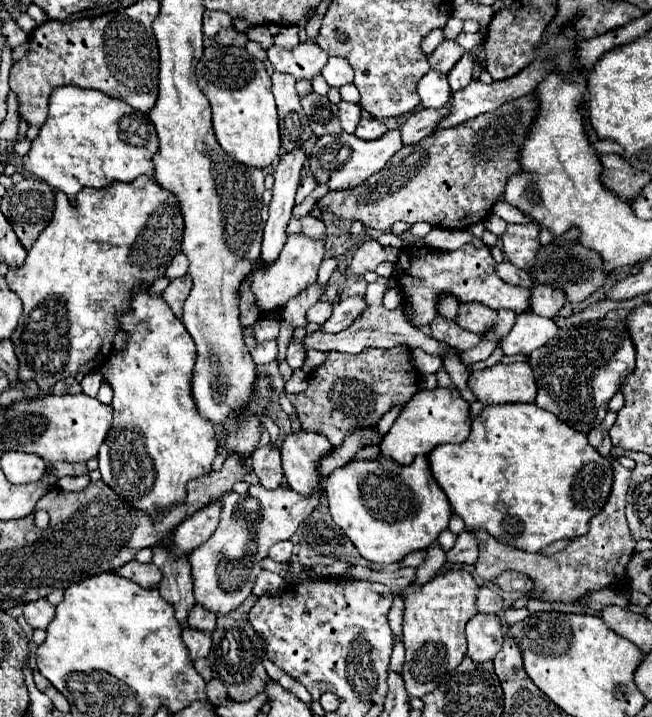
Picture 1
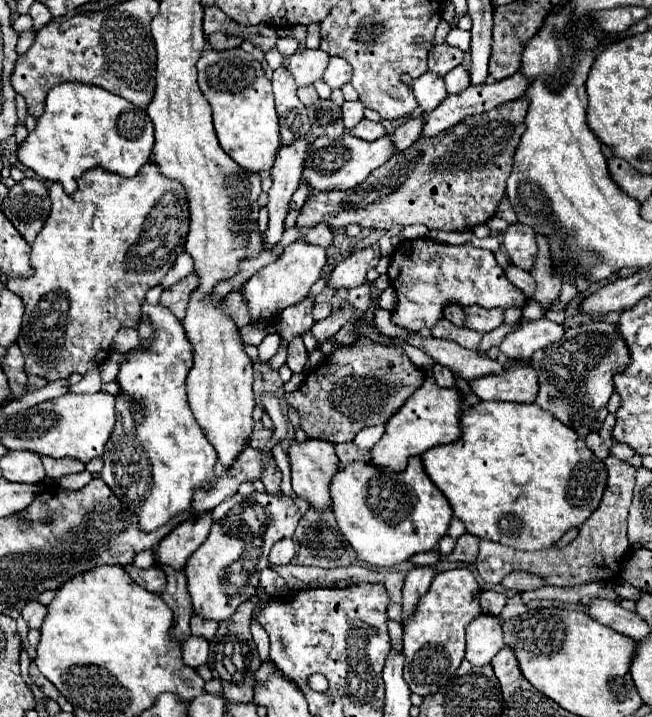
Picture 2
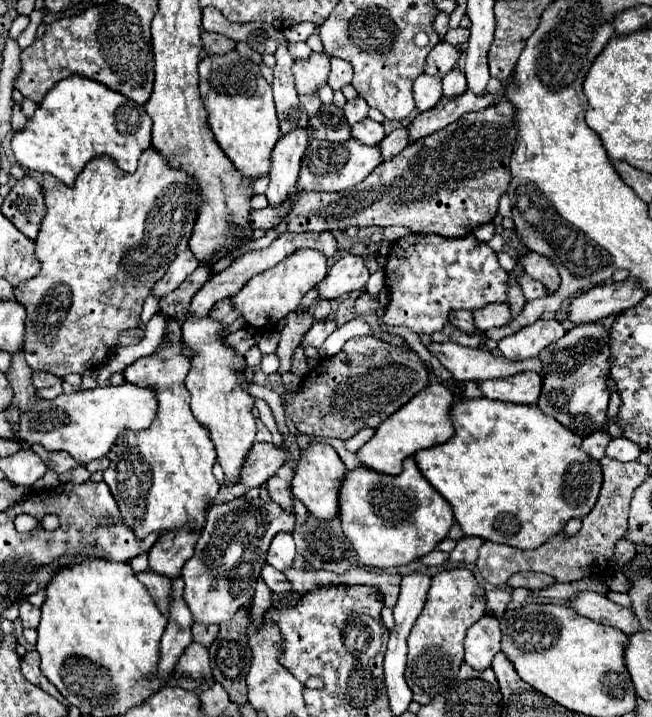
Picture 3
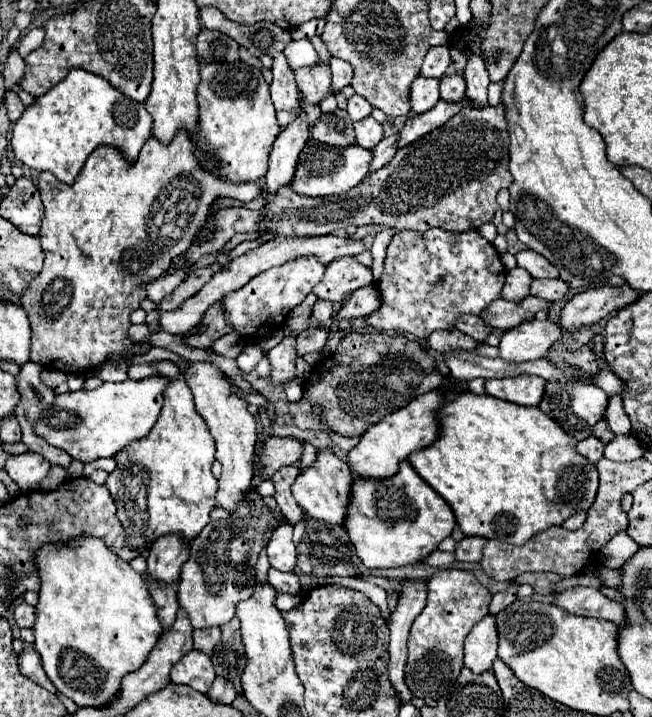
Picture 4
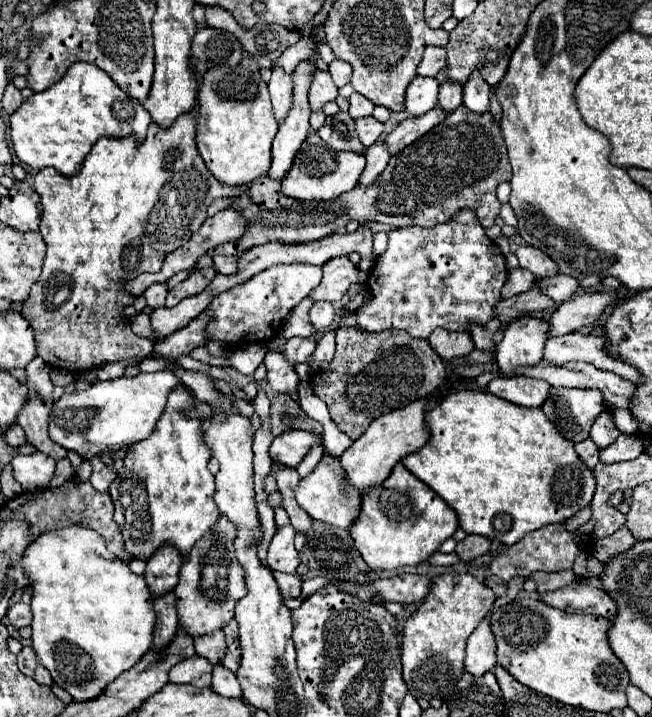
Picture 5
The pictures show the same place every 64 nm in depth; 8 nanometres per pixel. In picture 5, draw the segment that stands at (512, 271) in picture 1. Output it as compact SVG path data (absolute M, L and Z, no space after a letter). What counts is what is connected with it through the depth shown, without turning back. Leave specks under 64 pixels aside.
M556 274L552 278L540 278L538 288L542 294L552 298L554 302L570 300L578 292L576 280L572 280L572 276L564 276L564 274Z

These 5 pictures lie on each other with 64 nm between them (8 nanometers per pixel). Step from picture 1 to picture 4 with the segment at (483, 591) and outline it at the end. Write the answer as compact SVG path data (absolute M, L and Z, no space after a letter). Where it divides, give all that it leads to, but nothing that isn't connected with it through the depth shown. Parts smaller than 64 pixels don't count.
M510 584L504 592L494 594L490 600L490 614L498 614L504 608L508 608L516 600L516 590L518 590L518 584Z

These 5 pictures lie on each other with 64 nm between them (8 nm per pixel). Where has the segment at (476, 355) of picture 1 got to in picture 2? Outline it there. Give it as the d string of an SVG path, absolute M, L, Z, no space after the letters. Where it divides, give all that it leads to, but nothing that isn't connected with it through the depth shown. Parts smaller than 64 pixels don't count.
M502 324L502 326L498 326L496 330L492 330L492 332L488 332L488 334L484 334L484 338L482 338L482 342L480 342L480 346L478 346L478 354L488 354L488 350L492 348L492 346L498 346L502 340L504 340L504 336L510 332L510 330L514 330L516 326L506 326L506 324Z

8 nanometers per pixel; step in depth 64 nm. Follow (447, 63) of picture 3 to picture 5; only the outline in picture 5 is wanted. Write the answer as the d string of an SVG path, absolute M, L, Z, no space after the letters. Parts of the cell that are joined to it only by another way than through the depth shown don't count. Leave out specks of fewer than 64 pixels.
M428 46L418 66L418 74L420 76L438 76L444 68L446 68L446 50L438 46Z

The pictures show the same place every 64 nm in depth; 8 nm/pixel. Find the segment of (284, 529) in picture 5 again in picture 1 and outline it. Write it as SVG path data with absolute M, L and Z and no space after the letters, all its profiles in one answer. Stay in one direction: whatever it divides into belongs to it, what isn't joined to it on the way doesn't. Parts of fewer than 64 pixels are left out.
M290 540L276 542L276 544L270 548L268 556L270 556L272 560L276 560L276 562L288 562L290 556L292 556L292 542L290 542Z

